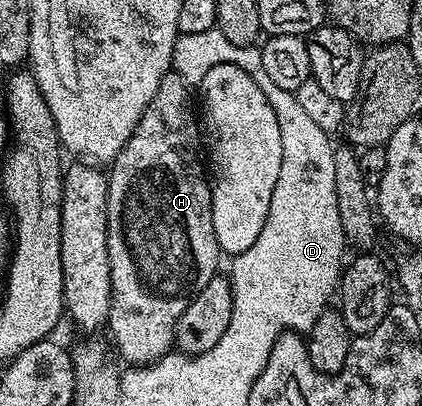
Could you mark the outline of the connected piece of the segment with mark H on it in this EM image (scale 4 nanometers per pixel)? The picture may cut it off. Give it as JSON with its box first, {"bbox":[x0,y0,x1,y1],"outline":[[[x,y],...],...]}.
{"bbox":[106,69,220,365],"outline":[[[171,69],[166,72],[166,76],[160,81],[160,85],[156,89],[156,93],[152,97],[152,101],[148,101],[148,109],[144,109],[144,113],[140,117],[140,121],[136,125],[136,129],[132,133],[132,137],[128,137],[128,141],[124,145],[124,149],[120,149],[120,153],[114,158],[114,162],[108,171],[108,201],[106,202],[106,232],[108,233],[108,261],[110,262],[110,318],[108,320],[108,331],[114,334],[114,343],[118,346],[118,351],[127,360],[125,361],[130,365],[149,365],[156,359],[162,358],[171,350],[174,341],[174,330],[178,324],[178,318],[184,313],[184,309],[188,309],[188,305],[196,297],[196,293],[200,293],[200,289],[204,289],[204,285],[208,285],[208,281],[212,281],[212,277],[219,270],[218,258],[220,258],[220,252],[218,249],[218,242],[216,241],[216,233],[214,232],[214,226],[212,225],[212,197],[210,196],[211,184],[208,182],[207,172],[204,170],[204,163],[198,160],[198,151],[200,155],[200,135],[198,139],[198,127],[200,131],[200,119],[194,116],[194,103],[196,107],[196,99],[190,96],[192,91],[191,84],[183,81],[182,76],[177,71]]]}

